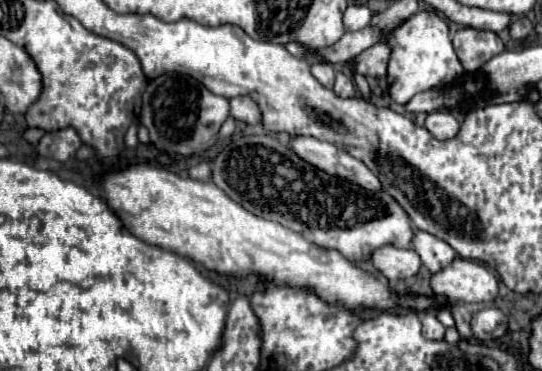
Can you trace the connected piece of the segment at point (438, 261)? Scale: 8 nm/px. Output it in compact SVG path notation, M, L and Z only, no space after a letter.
M415 231L413 247L419 253L423 265L431 273L437 273L439 269L443 269L443 265L449 265L455 259L455 255L457 255L451 245L447 245L445 241L437 239L435 235L423 233L423 231Z

